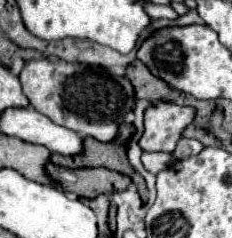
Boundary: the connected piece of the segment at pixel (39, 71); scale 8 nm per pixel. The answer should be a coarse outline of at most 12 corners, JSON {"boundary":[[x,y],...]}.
{"boundary":[[36,58],[20,84],[40,114],[100,142],[134,108],[126,78]]}

